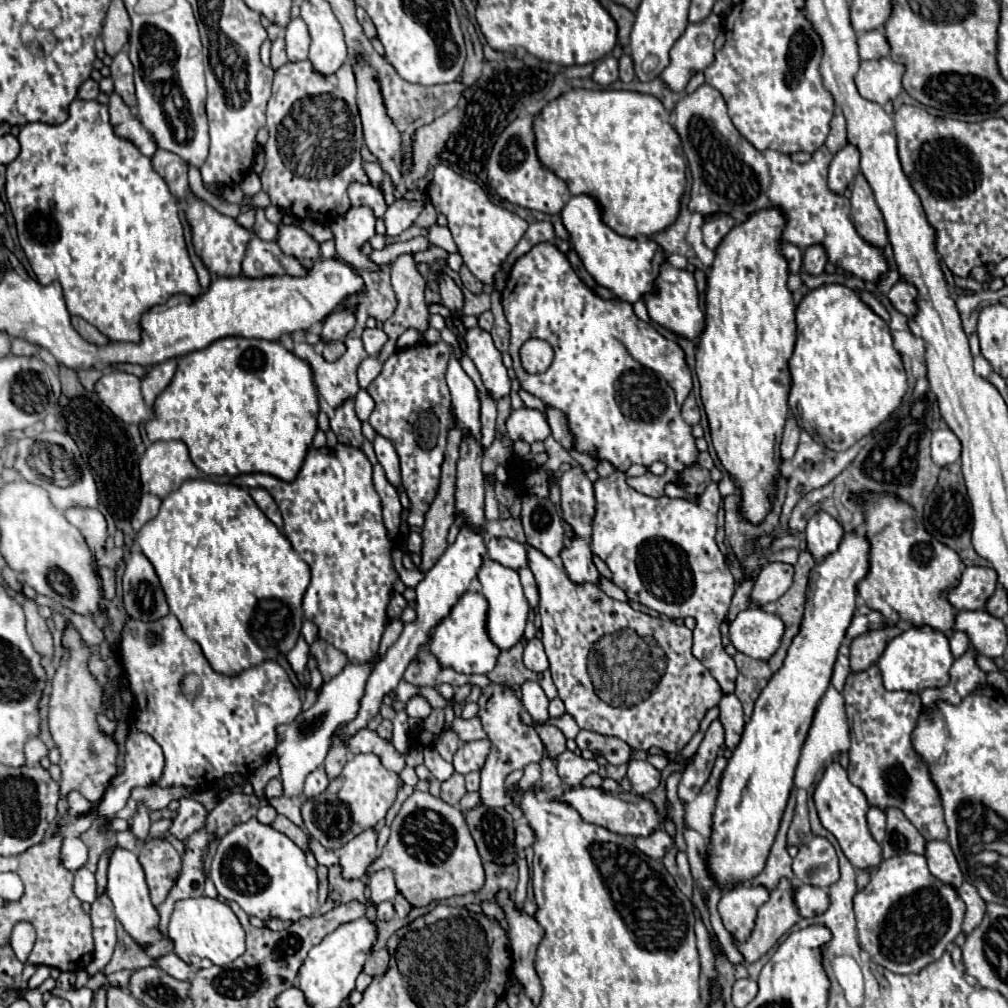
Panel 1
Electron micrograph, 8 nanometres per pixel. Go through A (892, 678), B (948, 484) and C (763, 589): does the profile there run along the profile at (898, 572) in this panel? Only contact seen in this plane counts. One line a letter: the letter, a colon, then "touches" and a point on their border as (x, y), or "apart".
A: touches (930, 626)
B: touches (941, 541)
C: apart

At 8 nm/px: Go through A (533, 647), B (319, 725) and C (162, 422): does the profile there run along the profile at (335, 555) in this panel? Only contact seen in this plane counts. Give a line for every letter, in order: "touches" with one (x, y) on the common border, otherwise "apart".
A: apart
B: touches (363, 662)
C: touches (272, 474)

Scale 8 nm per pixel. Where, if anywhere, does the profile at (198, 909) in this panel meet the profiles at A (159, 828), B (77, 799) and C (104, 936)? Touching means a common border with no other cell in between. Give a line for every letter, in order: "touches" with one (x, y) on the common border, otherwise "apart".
A: apart
B: apart
C: apart

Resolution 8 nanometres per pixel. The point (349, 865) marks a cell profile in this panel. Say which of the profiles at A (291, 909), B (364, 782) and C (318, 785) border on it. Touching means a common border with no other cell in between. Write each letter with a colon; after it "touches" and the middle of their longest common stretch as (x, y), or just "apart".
A: apart
B: touches (352, 837)
C: apart

